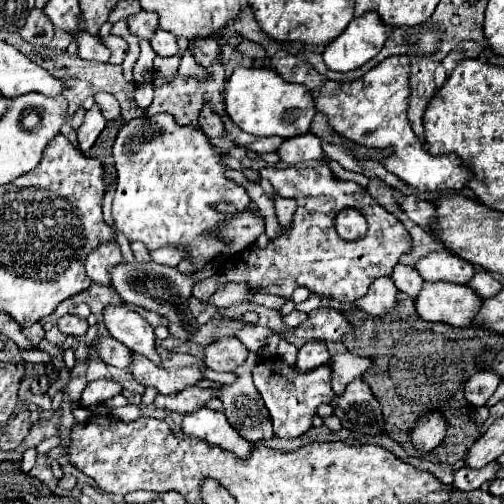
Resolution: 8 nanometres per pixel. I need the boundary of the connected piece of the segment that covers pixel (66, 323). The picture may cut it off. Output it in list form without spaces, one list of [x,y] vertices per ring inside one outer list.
[[[64,315],[62,319],[58,319],[58,329],[66,335],[74,335],[74,337],[80,337],[86,333],[88,329],[88,323],[86,319],[80,319],[76,315]]]

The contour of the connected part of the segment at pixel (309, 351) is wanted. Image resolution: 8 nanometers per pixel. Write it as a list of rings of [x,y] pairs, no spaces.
[[[308,341],[298,351],[296,367],[300,371],[312,371],[312,369],[328,363],[328,359],[330,359],[330,353],[328,353],[324,341]]]

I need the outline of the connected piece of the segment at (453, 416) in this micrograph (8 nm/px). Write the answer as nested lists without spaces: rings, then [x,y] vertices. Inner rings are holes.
[[[398,295],[398,303],[396,303],[396,309],[392,309],[392,313],[388,315],[380,315],[380,317],[372,317],[360,309],[352,309],[352,311],[344,311],[348,323],[354,327],[350,333],[346,333],[342,337],[342,343],[346,345],[348,351],[352,351],[354,355],[360,355],[360,357],[368,357],[372,361],[372,365],[364,371],[364,381],[370,385],[374,397],[378,399],[380,407],[382,407],[382,413],[384,413],[384,419],[386,419],[386,425],[384,425],[384,433],[388,437],[392,437],[396,443],[400,443],[404,447],[406,453],[414,455],[414,447],[408,439],[408,429],[414,425],[414,419],[420,417],[420,413],[428,411],[428,409],[440,409],[444,413],[444,417],[448,419],[448,433],[446,433],[446,439],[444,443],[434,449],[430,455],[424,455],[424,459],[432,461],[432,463],[442,463],[442,465],[456,465],[458,461],[462,461],[462,457],[466,455],[464,451],[468,451],[470,445],[474,445],[474,441],[480,437],[480,431],[476,427],[476,423],[472,421],[470,413],[472,413],[472,405],[464,399],[464,383],[470,375],[474,375],[476,371],[480,371],[476,367],[476,355],[484,349],[484,347],[496,347],[496,333],[478,339],[478,329],[468,329],[466,333],[460,329],[452,329],[448,323],[428,323],[424,319],[420,319],[416,315],[416,309],[414,309],[414,301],[410,297],[404,297],[400,301],[400,295]],[[458,343],[466,343],[466,351],[454,351],[458,347]]]

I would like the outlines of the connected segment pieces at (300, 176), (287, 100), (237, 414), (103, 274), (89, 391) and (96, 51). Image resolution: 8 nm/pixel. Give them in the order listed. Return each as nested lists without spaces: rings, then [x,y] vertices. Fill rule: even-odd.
[[[328,165],[304,169],[266,167],[262,169],[262,177],[270,179],[272,187],[280,191],[282,197],[296,201],[292,225],[282,229],[282,233],[266,247],[252,245],[226,259],[214,277],[206,277],[194,285],[196,299],[208,301],[208,297],[222,285],[246,283],[250,293],[270,293],[286,299],[292,297],[296,287],[306,287],[310,293],[320,297],[354,301],[366,295],[374,279],[390,277],[398,259],[408,253],[410,235],[404,225],[382,205],[378,205],[362,185],[354,181],[338,181]],[[344,207],[358,209],[368,221],[368,231],[358,241],[344,241],[334,229],[334,219]]]
[[[236,67],[230,79],[226,81],[222,89],[222,99],[226,105],[226,113],[230,119],[246,133],[258,135],[258,137],[294,137],[304,135],[310,131],[312,119],[316,115],[316,107],[312,101],[312,95],[304,85],[286,83],[276,75],[272,69],[266,67]]]
[[[250,353],[248,355],[248,361],[244,365],[240,365],[238,369],[234,369],[232,373],[238,377],[234,383],[230,385],[220,385],[220,387],[214,387],[218,399],[224,403],[224,413],[230,421],[230,425],[250,443],[260,443],[264,439],[272,439],[274,437],[274,431],[272,431],[272,421],[270,421],[270,413],[258,393],[258,389],[254,387],[252,383],[252,367],[256,365],[258,361],[258,355],[256,353]]]
[[[108,241],[108,245],[100,245],[100,249],[94,249],[88,257],[86,257],[86,275],[90,279],[94,279],[96,283],[102,285],[110,285],[110,277],[108,277],[108,269],[122,263],[122,253],[118,243]]]
[[[96,379],[90,381],[82,393],[82,405],[96,405],[114,395],[122,393],[122,385],[114,379]]]
[[[76,31],[72,37],[78,43],[78,57],[80,59],[92,59],[92,61],[106,61],[106,45],[88,31]]]

